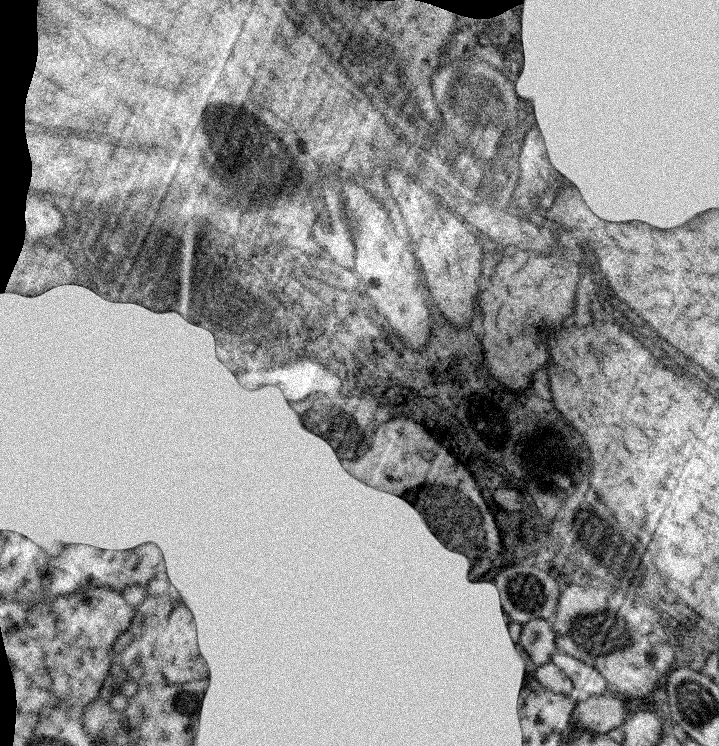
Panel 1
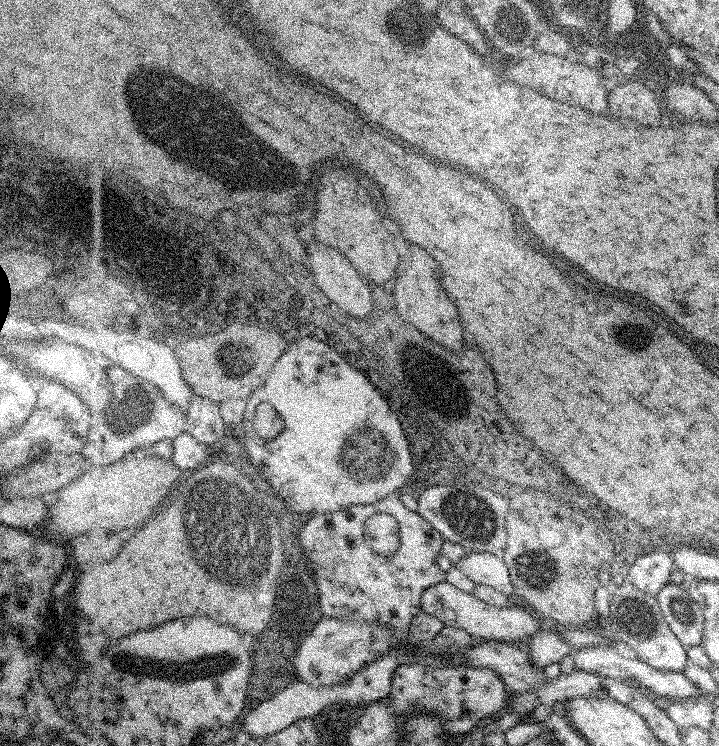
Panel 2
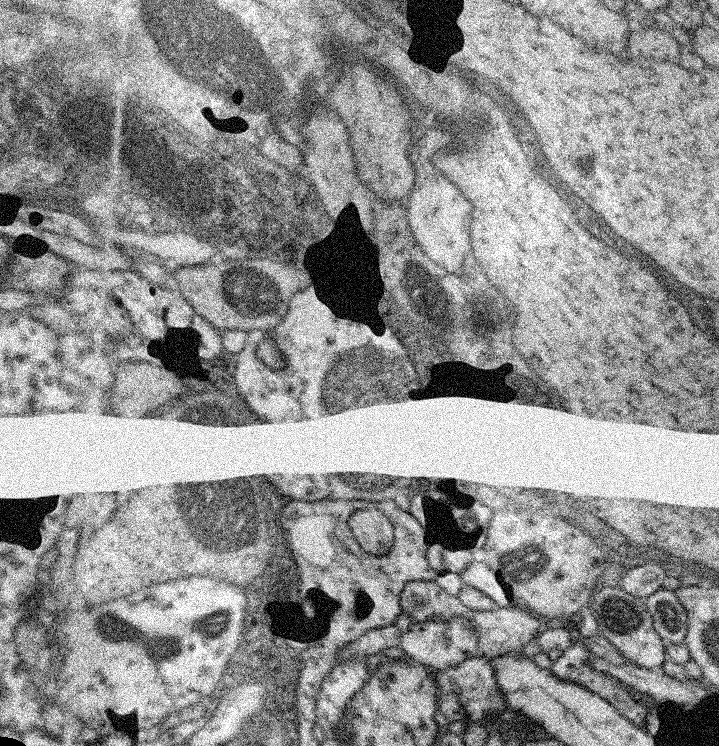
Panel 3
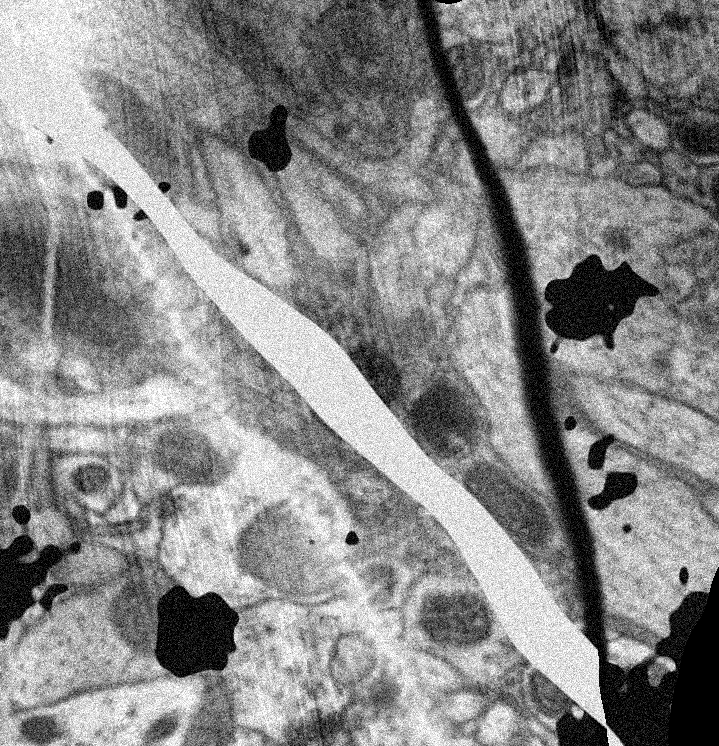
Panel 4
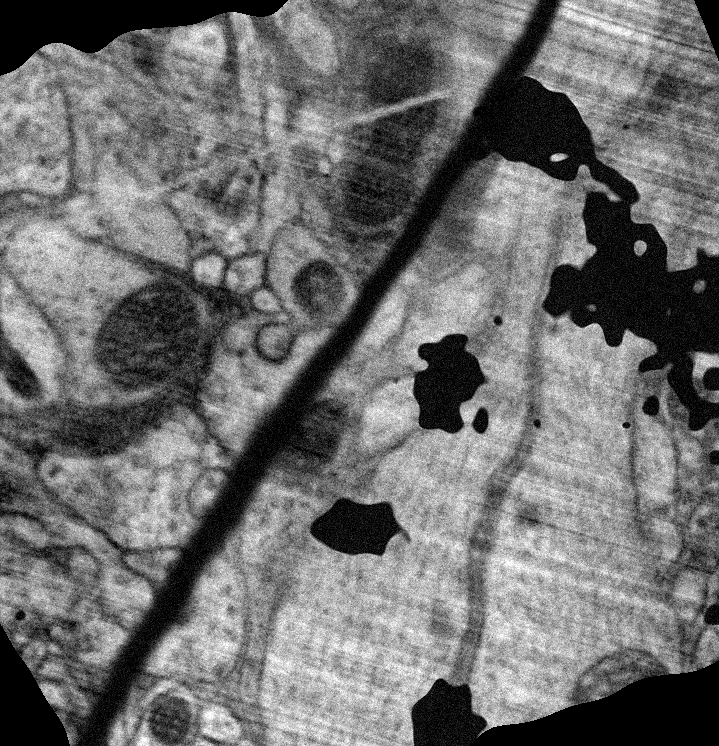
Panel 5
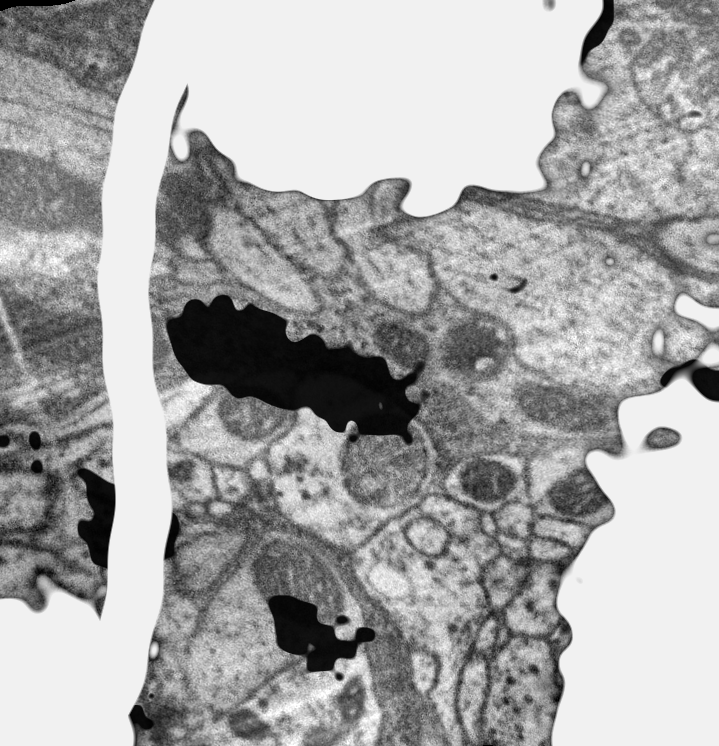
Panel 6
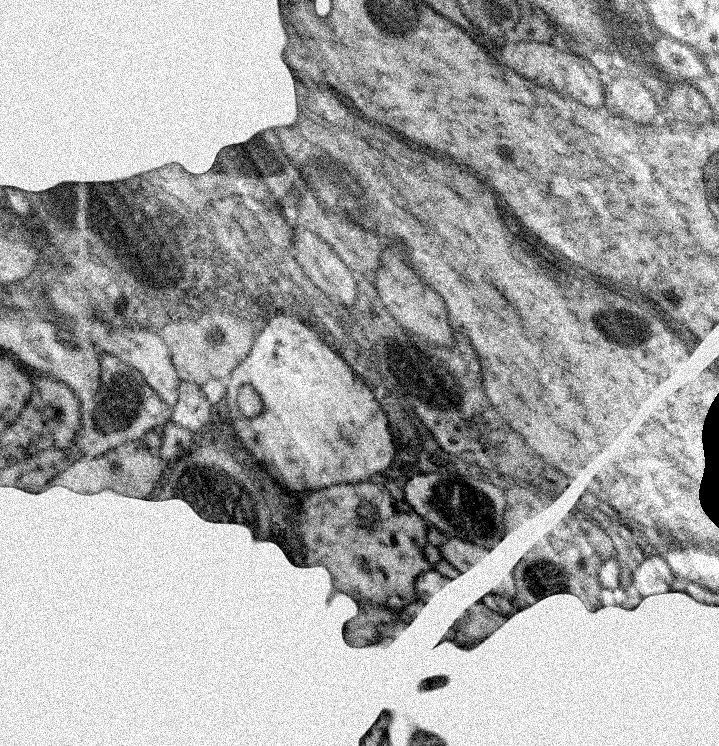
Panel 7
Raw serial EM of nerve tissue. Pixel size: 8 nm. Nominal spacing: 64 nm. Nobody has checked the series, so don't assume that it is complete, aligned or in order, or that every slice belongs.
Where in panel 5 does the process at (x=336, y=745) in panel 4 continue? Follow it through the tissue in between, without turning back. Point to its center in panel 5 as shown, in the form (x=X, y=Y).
(x=34, y=591)

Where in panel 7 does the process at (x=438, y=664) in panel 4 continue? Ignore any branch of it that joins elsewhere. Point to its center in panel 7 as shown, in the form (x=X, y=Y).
(x=469, y=560)

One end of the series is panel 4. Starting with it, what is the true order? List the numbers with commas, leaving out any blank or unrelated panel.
4, 1, 6, 3, 5, 2, 7

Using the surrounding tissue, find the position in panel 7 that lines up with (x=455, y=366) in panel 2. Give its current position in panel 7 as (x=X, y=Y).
(x=442, y=353)

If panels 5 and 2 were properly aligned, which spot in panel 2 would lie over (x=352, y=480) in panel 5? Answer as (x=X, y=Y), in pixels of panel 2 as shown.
(x=477, y=357)

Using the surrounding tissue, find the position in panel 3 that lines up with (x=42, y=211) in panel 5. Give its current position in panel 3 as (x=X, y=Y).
(x=66, y=552)

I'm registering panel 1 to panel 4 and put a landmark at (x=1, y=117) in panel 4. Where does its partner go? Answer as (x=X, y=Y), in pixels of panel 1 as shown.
(x=152, y=97)

